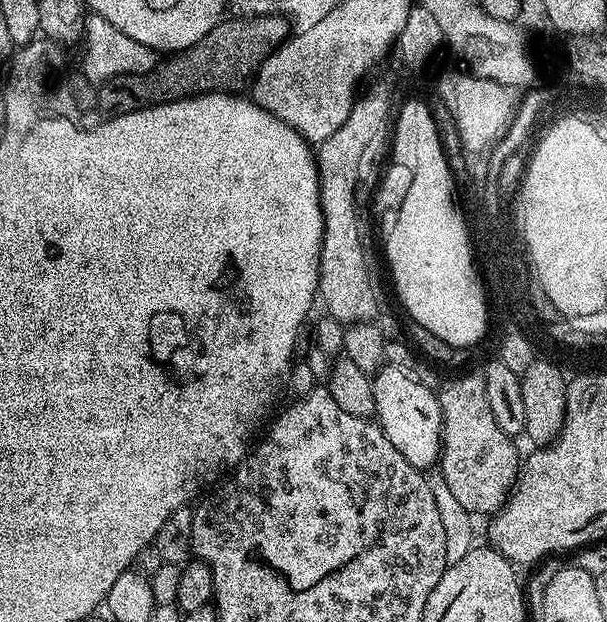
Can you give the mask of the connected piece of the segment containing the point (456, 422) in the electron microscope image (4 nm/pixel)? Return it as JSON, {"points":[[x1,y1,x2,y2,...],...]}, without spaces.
{"points":[[480,373,462,375,437,392,442,410,440,468,452,494,474,517,493,516,510,497,518,482,520,455,515,440,492,417,488,392]]}

